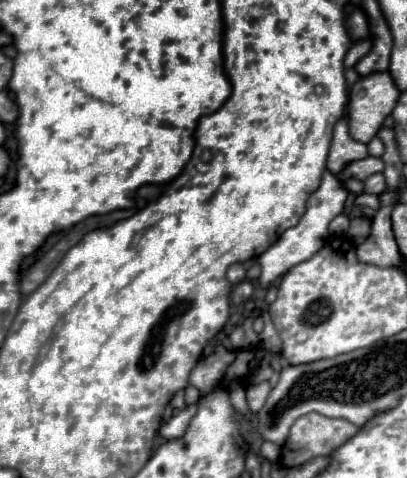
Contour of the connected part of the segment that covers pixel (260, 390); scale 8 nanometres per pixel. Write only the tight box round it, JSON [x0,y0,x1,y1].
[246,381,272,413]

